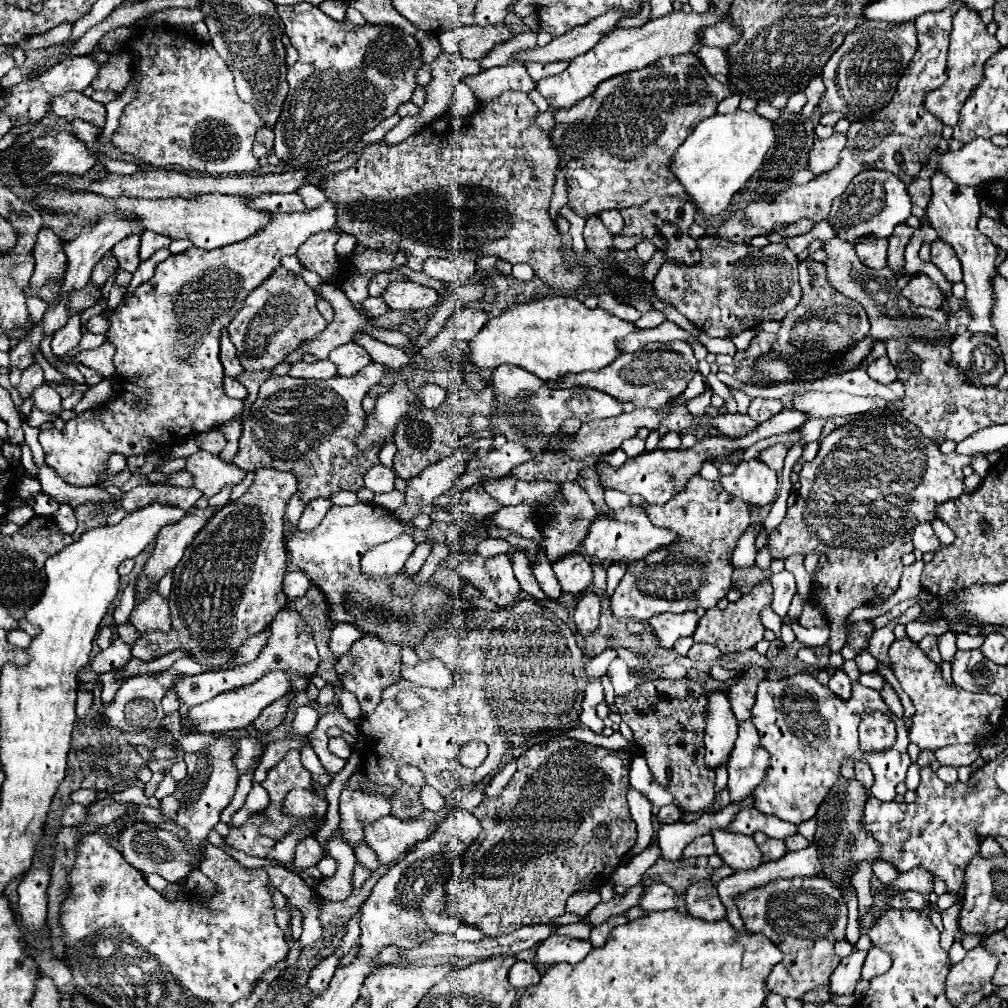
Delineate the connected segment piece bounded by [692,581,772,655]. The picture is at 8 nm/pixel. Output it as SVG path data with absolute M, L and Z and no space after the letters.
M762 581L748 595L742 595L738 601L728 603L726 609L716 609L716 607L708 609L706 615L698 623L698 629L692 635L694 643L716 645L724 655L756 647L756 643L762 641L764 637L764 625L760 621L760 611L766 605L770 605L770 601L772 601L772 585L768 581Z

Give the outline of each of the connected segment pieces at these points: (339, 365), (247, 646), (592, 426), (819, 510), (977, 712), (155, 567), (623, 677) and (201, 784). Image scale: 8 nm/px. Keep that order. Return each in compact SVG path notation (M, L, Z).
M346 343L342 347L332 349L328 359L336 365L338 375L344 375L344 377L354 377L360 369L364 369L372 361L366 349L358 347L356 343Z
M264 631L264 633L252 635L252 637L250 637L248 641L244 641L244 645L236 651L234 661L232 661L226 669L234 667L234 665L242 665L242 663L250 663L250 661L254 661L254 659L258 657L258 653L266 647L268 639L270 639L270 631Z
M670 401L666 403L662 409L650 409L650 407L642 407L642 409L634 409L632 413L622 413L620 417L614 417L614 419L600 419L600 421L590 421L590 423L584 423L580 427L580 431L576 433L576 439L572 441L562 441L560 437L550 437L550 443L548 443L548 449L554 449L556 445L562 445L564 451L570 455L570 457L604 457L606 453L612 453L614 449L618 449L622 445L622 441L634 437L642 427L646 427L648 431L654 431L660 427L660 423L678 407L676 401Z
M878 413L870 417L860 417L844 427L838 427L828 437L820 441L820 451L814 461L804 463L806 477L800 477L798 499L784 521L770 533L768 547L772 559L788 559L796 553L804 556L818 552L826 557L826 563L814 575L810 605L824 611L830 627L830 651L840 653L846 643L846 617L876 599L888 599L900 585L902 577L902 555L912 553L912 529L920 523L930 523L936 519L936 505L946 501L956 501L964 491L962 467L970 465L968 455L948 453L942 455L936 441L922 437L916 425L900 417L898 413Z
M907 637L895 640L888 655L892 659L895 677L916 707L916 715L912 717L914 725L910 727L912 743L916 743L922 749L936 751L952 743L976 743L976 739L990 737L992 733L1000 731L1000 719L1006 715L1006 701L1002 697L990 693L962 691L956 685L948 687L942 679L938 665L930 661L920 651L920 647L914 645Z
M210 507L192 509L178 523L166 525L158 533L156 545L154 545L140 577L154 577L154 581L160 581L166 573L170 573L182 559L184 549L194 541L194 535L206 525L206 521L212 513L214 513L214 509L210 509Z
M617 657L607 670L608 675L614 686L615 693L626 693L628 690L634 690L637 687L636 678L630 673L629 667Z
M222 737L222 741L214 741L206 753L184 753L184 761L188 775L176 785L176 791L170 797L162 799L160 811L188 831L190 839L186 839L184 845L190 853L198 853L202 843L206 843L208 833L220 821L222 809L232 801L240 773L234 769L234 745L230 745L226 737Z

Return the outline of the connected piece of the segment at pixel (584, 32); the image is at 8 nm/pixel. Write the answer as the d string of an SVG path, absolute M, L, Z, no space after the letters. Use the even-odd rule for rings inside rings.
M608 11L588 25L576 27L570 33L564 33L562 37L552 39L546 47L534 47L534 49L520 49L514 53L514 61L520 61L524 65L532 61L540 63L552 63L552 61L572 61L574 57L590 51L608 31L614 29L616 21L626 17L622 11Z

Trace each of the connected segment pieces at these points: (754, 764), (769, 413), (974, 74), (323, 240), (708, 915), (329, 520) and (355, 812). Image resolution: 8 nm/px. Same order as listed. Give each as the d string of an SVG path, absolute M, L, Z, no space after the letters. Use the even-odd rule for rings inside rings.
M748 719L740 723L738 741L728 761L728 791L730 803L742 803L752 795L754 787L764 779L770 755L760 747L756 727Z
M752 399L752 403L750 403L750 407L748 407L748 415L754 419L754 421L758 421L758 423L762 423L762 421L768 421L770 417L774 417L774 415L778 415L780 411L782 411L782 401L778 401L778 399L774 399L774 401L768 401L768 399Z
M960 9L954 17L952 33L950 33L950 53L948 53L948 79L942 87L928 93L926 97L926 109L938 117L944 125L954 127L958 123L958 115L970 93L982 83L984 63L1000 49L1000 43L994 35L988 35L986 25L972 9Z
M334 231L316 233L298 249L296 255L306 269L318 273L324 281L332 281L334 277L338 277L342 267L342 259L334 249L336 241L338 237Z
M696 881L684 893L686 913L704 921L720 921L726 917L726 909L716 893L716 887L708 881Z
M356 503L352 507L334 505L322 523L308 533L294 531L288 537L288 553L290 561L296 569L304 571L306 577L324 593L330 617L330 629L338 623L350 623L356 629L366 633L378 633L382 641L394 641L402 647L416 647L422 639L440 629L440 623L448 617L448 603L460 595L456 595L450 587L442 589L442 585L426 581L424 585L416 583L416 575L410 577L404 573L398 577L390 577L390 581L382 581L382 577L366 577L360 569L362 555L374 545L392 541L398 533L410 533L414 541L424 543L448 543L454 545L454 553L464 553L464 533L454 523L436 523L428 529L402 529L402 523L388 511L374 503Z
M344 789L340 795L340 833L342 839L356 847L364 841L362 825L390 813L390 801L380 797L370 797L362 791Z

